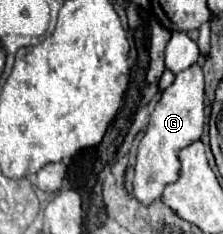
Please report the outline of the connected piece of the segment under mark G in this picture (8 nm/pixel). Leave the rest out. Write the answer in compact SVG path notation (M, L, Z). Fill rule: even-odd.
M197 64L191 68L179 72L175 76L175 82L161 94L161 100L157 102L149 126L145 130L145 136L139 142L137 150L137 162L135 162L135 178L133 178L133 198L139 200L143 206L153 204L161 198L161 192L165 186L177 182L181 172L179 162L179 150L197 142L203 134L203 120L205 120L205 92L203 92L203 72Z

